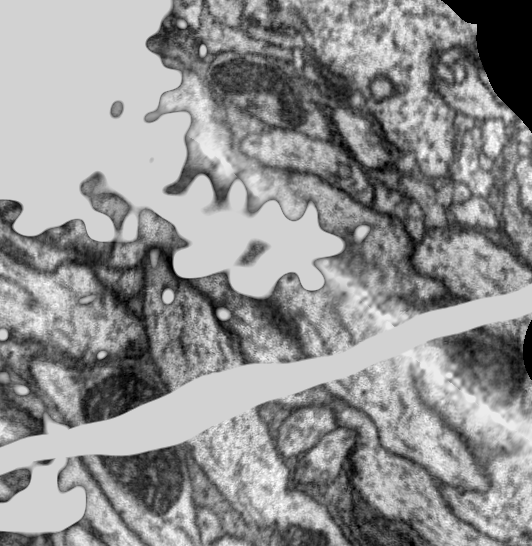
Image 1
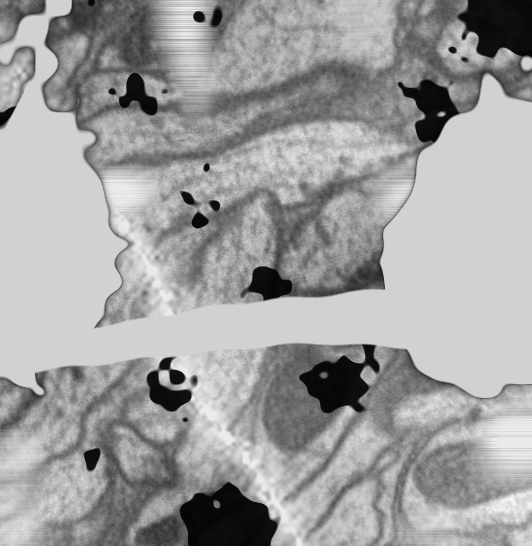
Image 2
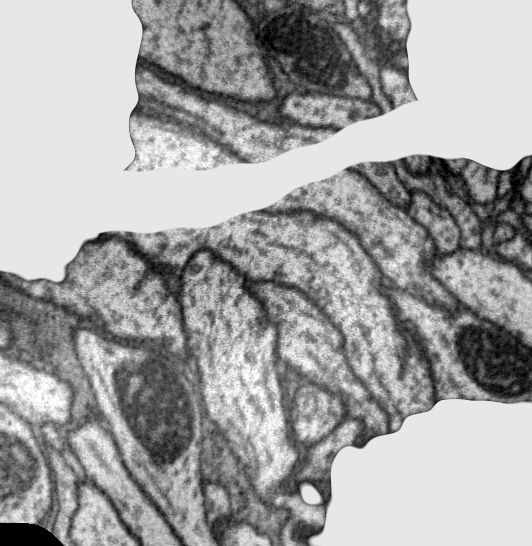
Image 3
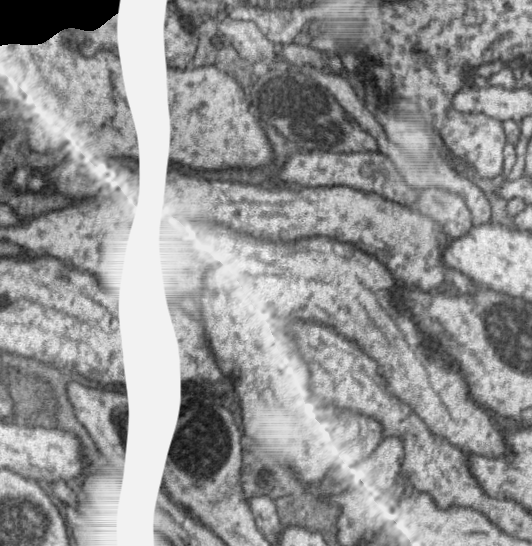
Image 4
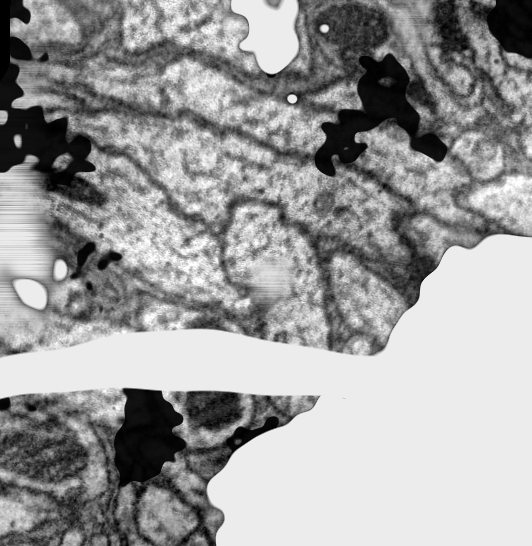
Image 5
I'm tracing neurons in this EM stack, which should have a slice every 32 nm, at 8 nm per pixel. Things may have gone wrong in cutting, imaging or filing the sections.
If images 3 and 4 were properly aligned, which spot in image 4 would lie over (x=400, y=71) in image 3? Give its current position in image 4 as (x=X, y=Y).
(x=403, y=121)

